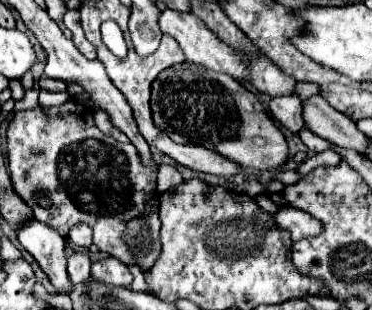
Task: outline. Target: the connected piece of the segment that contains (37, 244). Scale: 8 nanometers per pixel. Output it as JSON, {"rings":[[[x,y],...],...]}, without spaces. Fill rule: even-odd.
{"rings":[[[39,221],[27,223],[17,235],[23,249],[35,257],[57,293],[67,293],[71,281],[67,273],[65,239],[57,231],[49,229],[49,225],[41,225]]]}

